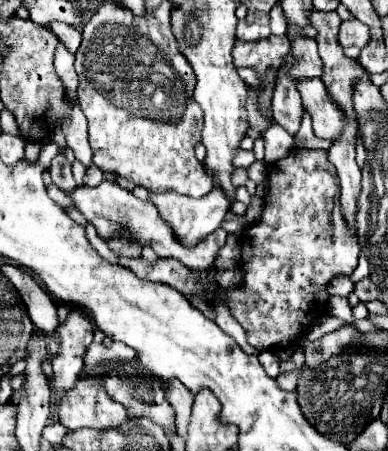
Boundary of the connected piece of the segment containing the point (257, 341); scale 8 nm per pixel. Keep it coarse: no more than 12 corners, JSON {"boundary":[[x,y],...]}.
{"boundary":[[292,149],[224,301],[258,351],[302,341],[361,247],[326,151]]}

